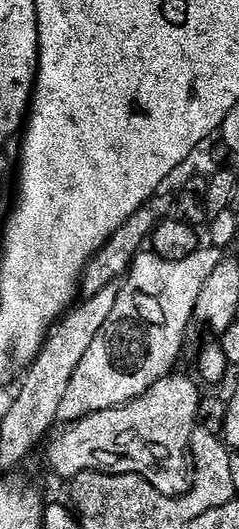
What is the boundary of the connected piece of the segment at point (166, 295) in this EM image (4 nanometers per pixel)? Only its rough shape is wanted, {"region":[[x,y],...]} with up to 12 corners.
{"region":[[201,254],[131,263],[59,409],[125,404],[174,367]]}

